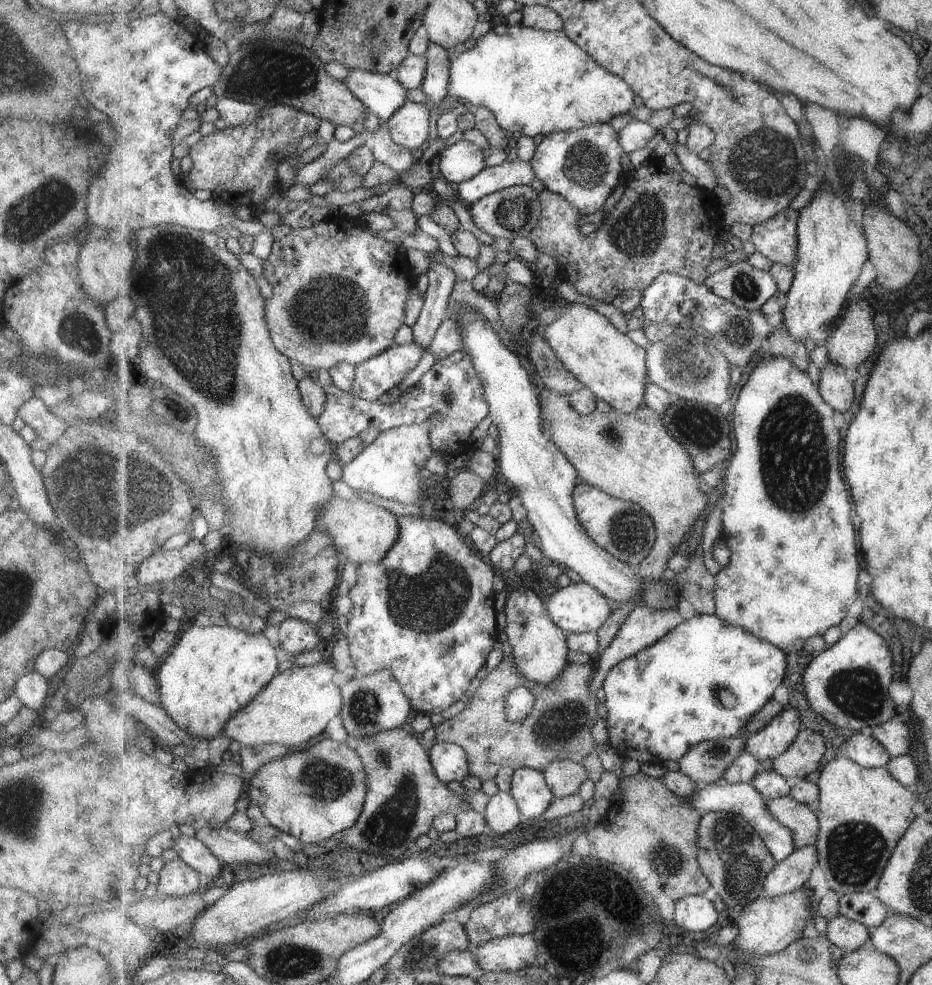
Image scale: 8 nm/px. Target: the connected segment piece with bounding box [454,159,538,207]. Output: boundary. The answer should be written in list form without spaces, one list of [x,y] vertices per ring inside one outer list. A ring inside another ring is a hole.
[[[520,159],[500,166],[486,167],[478,176],[454,187],[456,199],[466,207],[477,203],[489,194],[519,185],[531,185],[537,174],[531,162]]]

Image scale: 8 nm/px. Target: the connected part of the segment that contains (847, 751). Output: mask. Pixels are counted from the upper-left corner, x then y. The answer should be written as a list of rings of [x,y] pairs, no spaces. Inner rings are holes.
[[[866,731],[847,738],[839,752],[863,768],[887,767],[892,758],[885,746]]]

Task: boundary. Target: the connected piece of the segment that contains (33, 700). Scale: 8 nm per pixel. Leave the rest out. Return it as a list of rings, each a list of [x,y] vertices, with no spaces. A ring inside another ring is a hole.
[[[35,671],[20,676],[13,685],[12,696],[19,706],[40,710],[47,700],[47,679]]]

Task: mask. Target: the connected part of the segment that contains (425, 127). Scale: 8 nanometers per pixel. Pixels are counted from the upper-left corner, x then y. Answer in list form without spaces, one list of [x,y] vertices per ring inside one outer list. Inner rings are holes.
[[[407,102],[399,112],[386,122],[395,144],[415,150],[429,141],[431,136],[431,112],[425,104]]]

